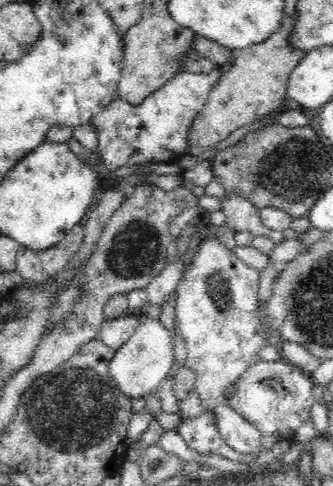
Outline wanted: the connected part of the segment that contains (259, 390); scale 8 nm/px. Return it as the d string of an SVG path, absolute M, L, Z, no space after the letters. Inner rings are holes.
M284 359L277 361L258 361L256 364L251 364L239 376L235 383L227 390L227 403L236 412L239 412L248 422L261 432L261 443L257 448L254 456L262 454L264 450L270 450L274 444L280 442L286 432L294 432L311 418L312 406L314 406L315 399L312 396L313 379L302 372L301 368L288 363Z

